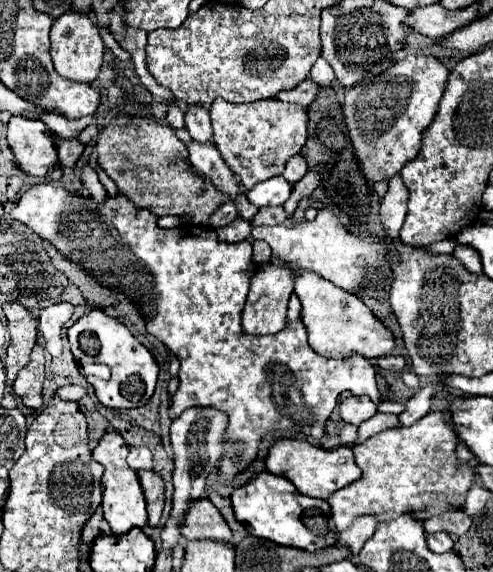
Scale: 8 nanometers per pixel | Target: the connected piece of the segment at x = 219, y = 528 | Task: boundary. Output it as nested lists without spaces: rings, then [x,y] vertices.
[[[198,499],[190,505],[180,531],[182,531],[182,537],[188,541],[210,539],[210,541],[234,545],[234,537],[228,523],[208,499]]]

